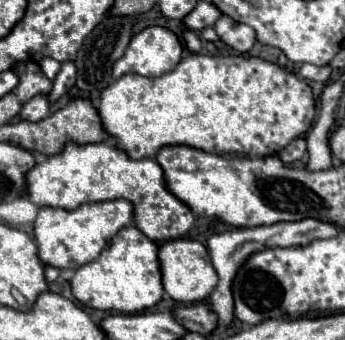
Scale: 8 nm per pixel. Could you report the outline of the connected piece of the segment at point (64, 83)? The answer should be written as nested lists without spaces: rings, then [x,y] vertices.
[[[66,61],[58,73],[58,77],[54,79],[54,87],[48,95],[50,103],[54,103],[58,97],[62,97],[64,93],[68,93],[76,83],[76,65],[72,61]]]

